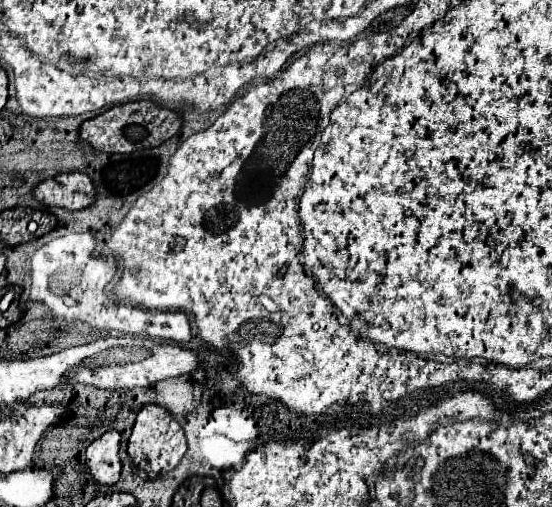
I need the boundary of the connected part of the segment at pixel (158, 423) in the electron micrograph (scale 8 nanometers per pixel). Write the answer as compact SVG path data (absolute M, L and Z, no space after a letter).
M153 403L145 405L137 415L137 421L135 421L135 427L129 439L129 455L133 455L133 463L139 469L147 471L151 479L155 479L175 469L181 457L185 455L185 451L187 451L187 441L175 417L161 405L153 405Z

